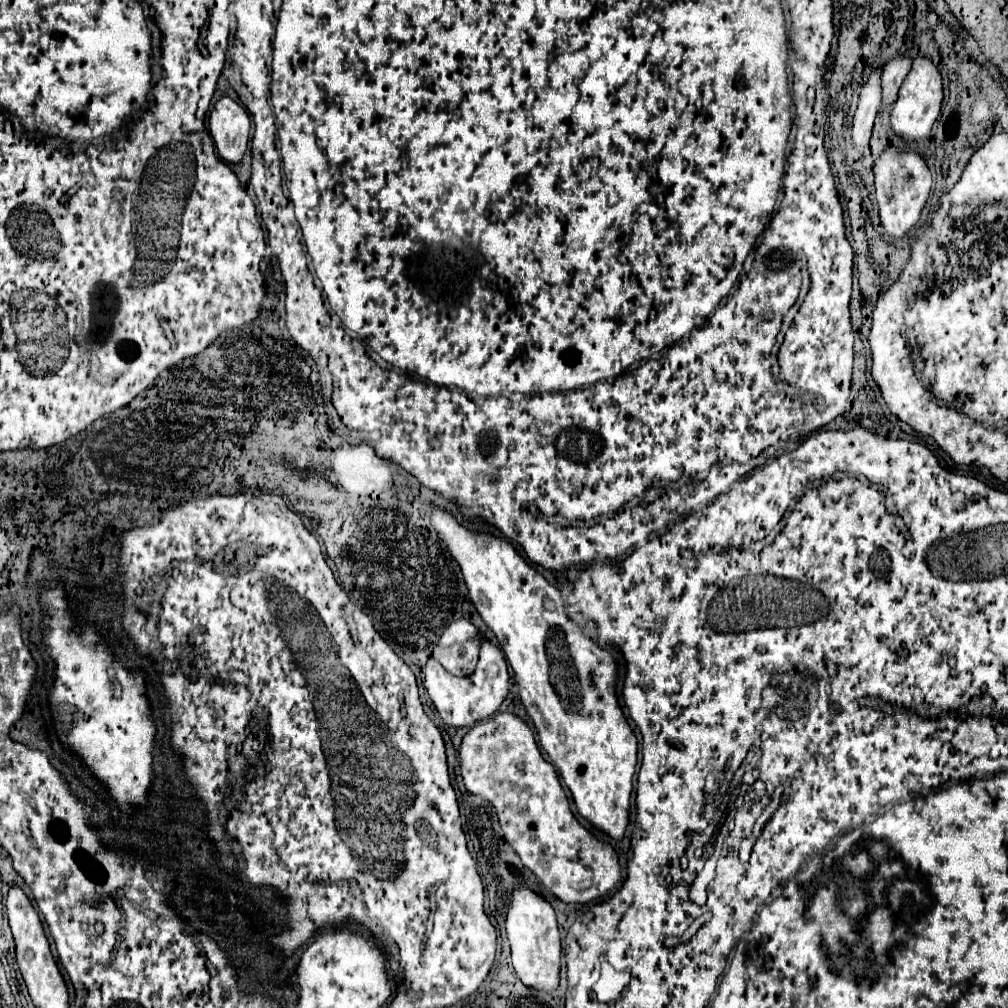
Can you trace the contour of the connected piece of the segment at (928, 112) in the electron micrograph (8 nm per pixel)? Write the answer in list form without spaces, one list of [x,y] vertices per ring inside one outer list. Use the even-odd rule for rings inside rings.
[[[918,56],[912,62],[912,70],[908,72],[908,76],[906,76],[906,80],[904,80],[904,84],[900,88],[898,100],[896,100],[892,116],[890,116],[894,132],[900,134],[902,138],[906,138],[908,142],[928,138],[928,134],[930,134],[938,114],[940,114],[942,100],[944,100],[944,94],[942,94],[940,68],[936,64],[932,64],[932,60],[928,60],[926,56]]]

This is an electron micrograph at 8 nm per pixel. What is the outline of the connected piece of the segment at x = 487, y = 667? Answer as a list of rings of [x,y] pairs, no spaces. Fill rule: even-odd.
[[[488,640],[482,642],[480,660],[478,660],[478,666],[472,676],[454,678],[434,658],[430,658],[428,664],[424,666],[424,682],[422,684],[426,691],[427,704],[436,706],[440,718],[450,726],[472,726],[474,722],[494,716],[498,712],[500,704],[504,702],[504,698],[508,694],[508,686],[510,686],[504,654],[500,652],[498,646],[490,644]]]

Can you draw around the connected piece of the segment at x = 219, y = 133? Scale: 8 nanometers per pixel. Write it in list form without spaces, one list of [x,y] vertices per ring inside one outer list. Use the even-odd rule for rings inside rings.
[[[220,98],[210,114],[210,136],[224,162],[238,164],[250,140],[250,118],[232,98]]]

